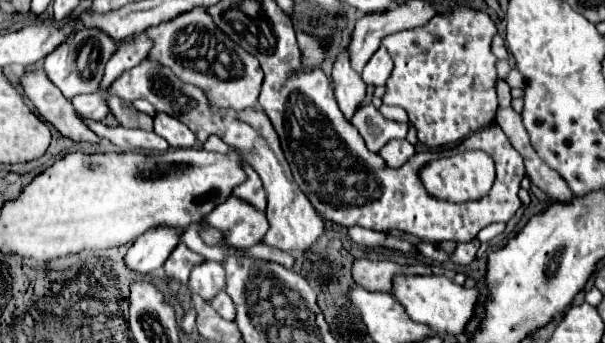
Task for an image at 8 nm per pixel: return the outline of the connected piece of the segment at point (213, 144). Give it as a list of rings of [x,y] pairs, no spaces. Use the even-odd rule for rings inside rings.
[[[212,135],[204,145],[202,145],[206,151],[216,151],[216,153],[222,153],[222,155],[228,155],[228,145],[222,141],[222,139],[218,139],[216,135]]]

